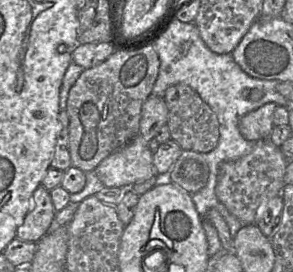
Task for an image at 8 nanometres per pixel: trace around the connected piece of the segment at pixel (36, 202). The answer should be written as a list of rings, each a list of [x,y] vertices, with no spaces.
[[[40,184],[33,193],[31,207],[23,223],[17,228],[16,237],[22,241],[38,242],[46,234],[55,213],[49,191]]]

